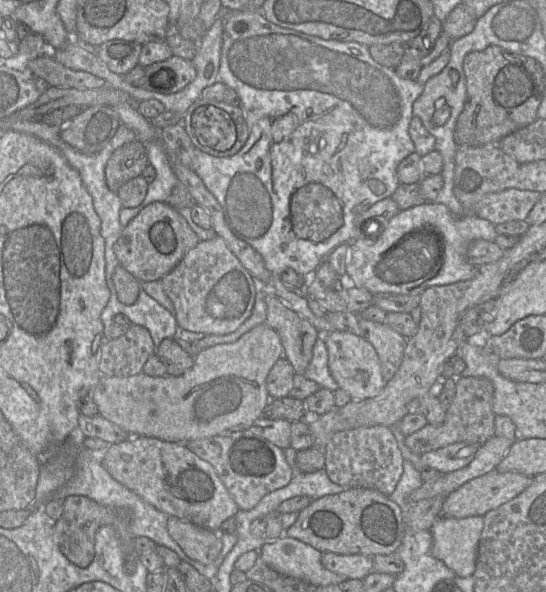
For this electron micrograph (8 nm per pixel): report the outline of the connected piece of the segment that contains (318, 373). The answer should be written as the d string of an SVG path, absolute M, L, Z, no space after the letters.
M318 331L318 338L313 347L312 359L304 372L304 376L316 382L320 388L327 388L335 392L339 386L331 376L328 367L328 351L325 343L328 334L326 331Z

